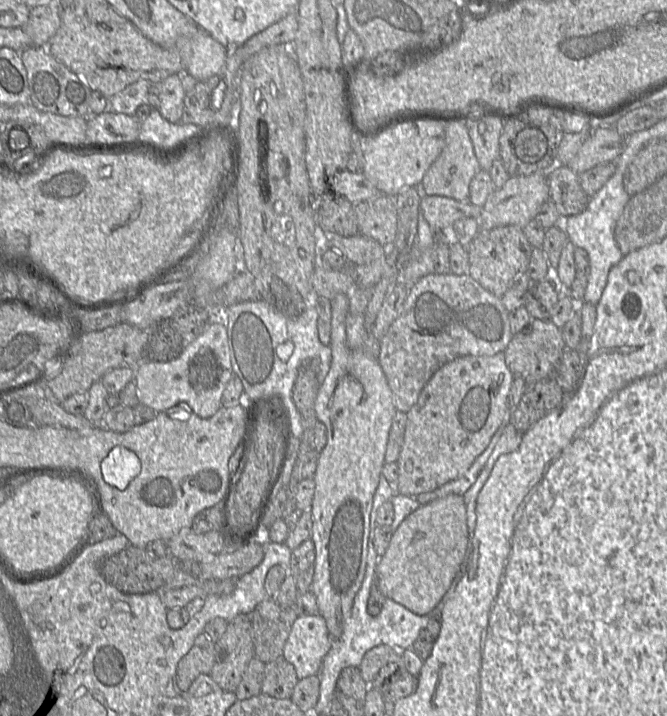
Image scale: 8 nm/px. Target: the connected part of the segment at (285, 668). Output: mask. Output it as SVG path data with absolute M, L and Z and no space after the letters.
M282 656L265 664L261 692L276 699L289 699L298 681L294 666Z

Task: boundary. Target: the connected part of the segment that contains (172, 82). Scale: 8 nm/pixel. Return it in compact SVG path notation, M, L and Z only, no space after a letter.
M173 74L159 84L152 85L156 87L156 95L159 98L159 113L171 123L179 123L183 113L184 98L186 92L182 87L182 74Z

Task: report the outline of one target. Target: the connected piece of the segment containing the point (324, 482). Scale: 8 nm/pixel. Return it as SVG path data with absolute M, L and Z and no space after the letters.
M337 294L331 299L331 366L323 383L319 386L314 402L316 419L326 427L327 442L319 453L311 513L313 517L312 541L315 546L315 563L310 591L315 595L318 612L324 618L331 639L338 639L344 624L351 616L353 601L364 579L370 513L373 498L379 483L388 436L396 408L393 393L378 359L367 356L361 350L352 350L347 345L345 319L349 312L349 299L346 294Z

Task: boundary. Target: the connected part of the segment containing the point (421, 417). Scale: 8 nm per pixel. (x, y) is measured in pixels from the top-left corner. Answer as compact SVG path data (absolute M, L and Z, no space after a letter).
M504 352L492 356L461 356L442 365L425 384L417 402L407 413L404 439L396 462L399 477L395 492L408 497L417 496L461 477L487 448L511 412L509 393L513 380L514 376L505 363Z

